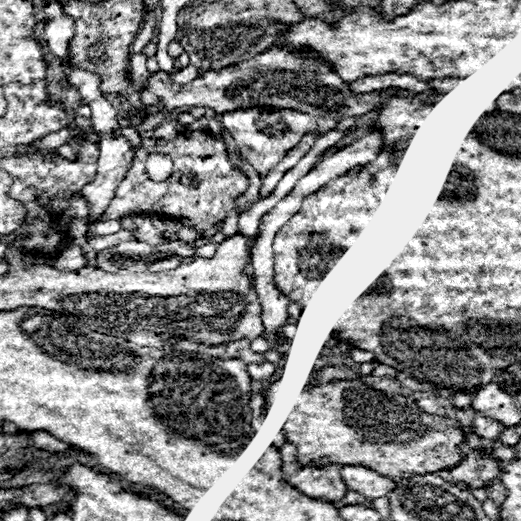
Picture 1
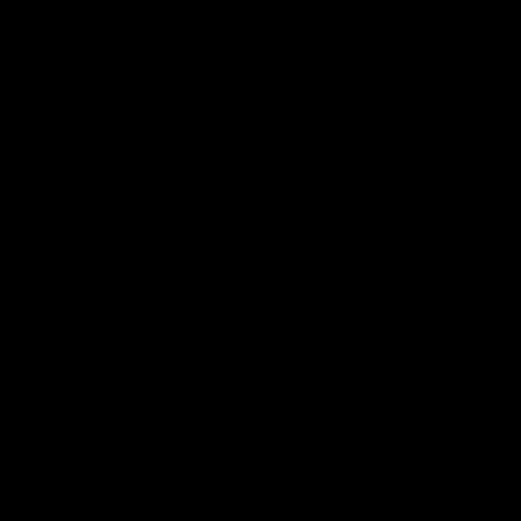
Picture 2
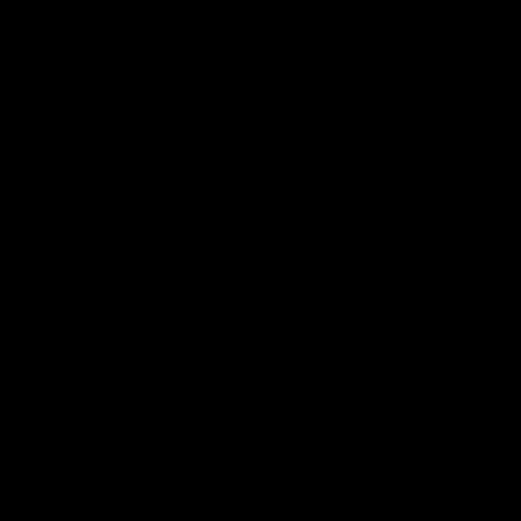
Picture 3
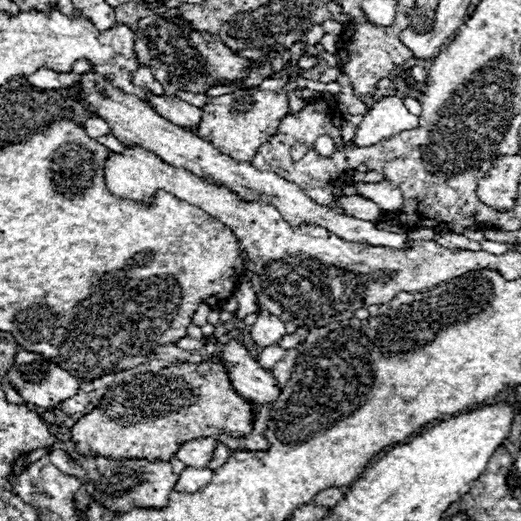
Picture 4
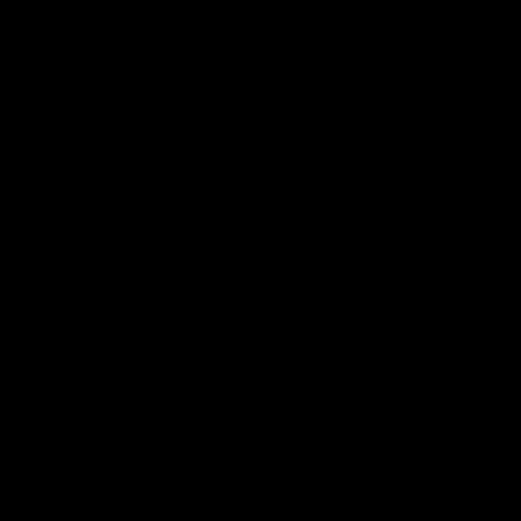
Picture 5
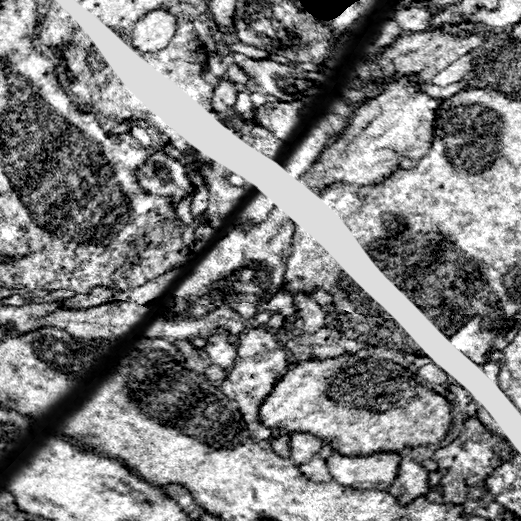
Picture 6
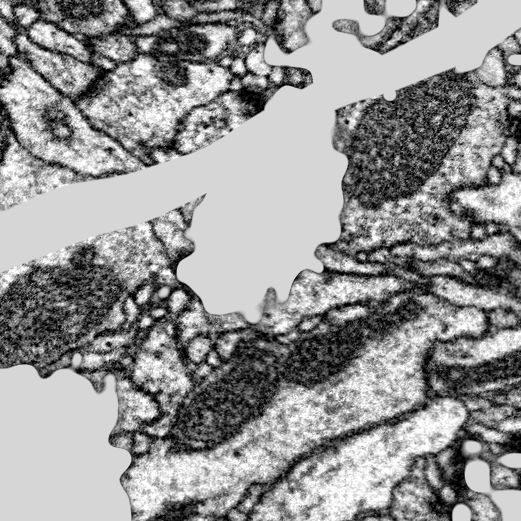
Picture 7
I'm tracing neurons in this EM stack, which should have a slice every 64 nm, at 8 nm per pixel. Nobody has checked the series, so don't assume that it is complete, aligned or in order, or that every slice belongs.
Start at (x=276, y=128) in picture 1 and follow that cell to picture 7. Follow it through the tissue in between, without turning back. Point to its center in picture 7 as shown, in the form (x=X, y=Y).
(x=139, y=105)

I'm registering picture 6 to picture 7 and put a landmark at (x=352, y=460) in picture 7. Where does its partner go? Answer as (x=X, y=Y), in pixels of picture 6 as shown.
(x=54, y=463)

